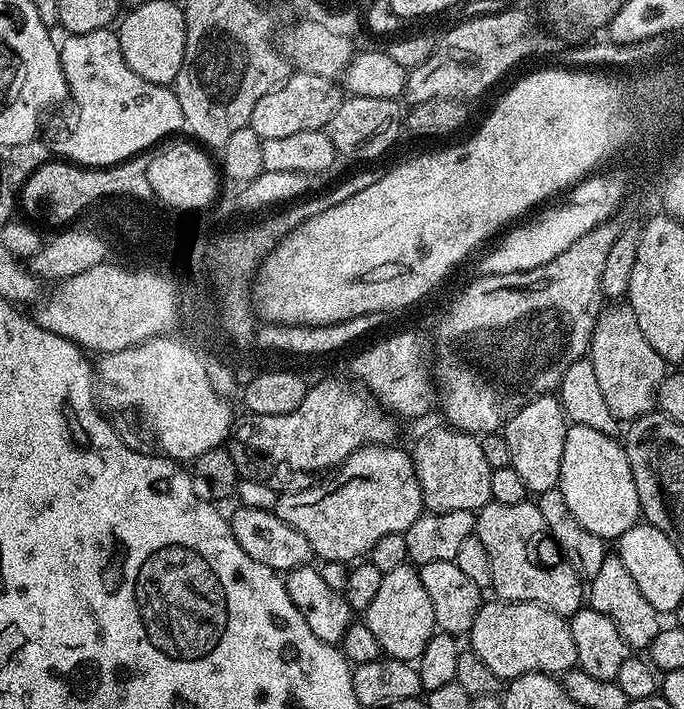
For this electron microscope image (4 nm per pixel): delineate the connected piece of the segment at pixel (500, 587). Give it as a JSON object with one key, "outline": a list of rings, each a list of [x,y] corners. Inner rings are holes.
{"outline":[[[523,500],[518,506],[488,504],[476,513],[474,535],[482,538],[482,546],[490,554],[491,591],[499,599],[541,604],[565,618],[571,618],[579,608],[585,607],[585,581],[560,553],[536,503]]]}

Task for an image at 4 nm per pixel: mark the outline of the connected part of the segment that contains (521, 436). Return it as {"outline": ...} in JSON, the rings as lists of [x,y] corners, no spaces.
{"outline":[[[552,394],[531,400],[504,425],[502,434],[506,438],[506,446],[510,446],[510,458],[512,459],[510,467],[518,470],[518,475],[522,478],[522,482],[526,482],[529,493],[539,494],[559,485],[560,471],[562,470],[562,446],[566,446],[566,434],[569,427],[570,424],[565,417],[563,404]]]}

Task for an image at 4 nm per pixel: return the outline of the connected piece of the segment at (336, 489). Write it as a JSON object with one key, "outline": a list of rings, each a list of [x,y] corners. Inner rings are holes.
{"outline":[[[369,446],[360,448],[350,458],[346,458],[339,468],[335,469],[323,482],[313,483],[310,488],[300,492],[286,492],[277,495],[275,514],[282,518],[306,542],[310,542],[313,553],[321,561],[343,560],[356,562],[367,557],[378,538],[386,538],[386,534],[405,532],[410,525],[425,511],[422,490],[418,482],[418,474],[414,470],[414,462],[407,451],[397,446]]]}

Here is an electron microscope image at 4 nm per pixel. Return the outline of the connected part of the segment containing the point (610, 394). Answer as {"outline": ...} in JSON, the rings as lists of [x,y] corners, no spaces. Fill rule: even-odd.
{"outline":[[[616,302],[605,307],[594,326],[590,359],[594,366],[594,375],[598,377],[598,387],[606,398],[606,406],[610,406],[610,414],[614,414],[621,422],[631,422],[640,416],[646,416],[657,407],[656,392],[666,375],[664,359],[646,342],[642,330],[638,326],[638,318],[634,318],[634,310],[626,302]]]}

